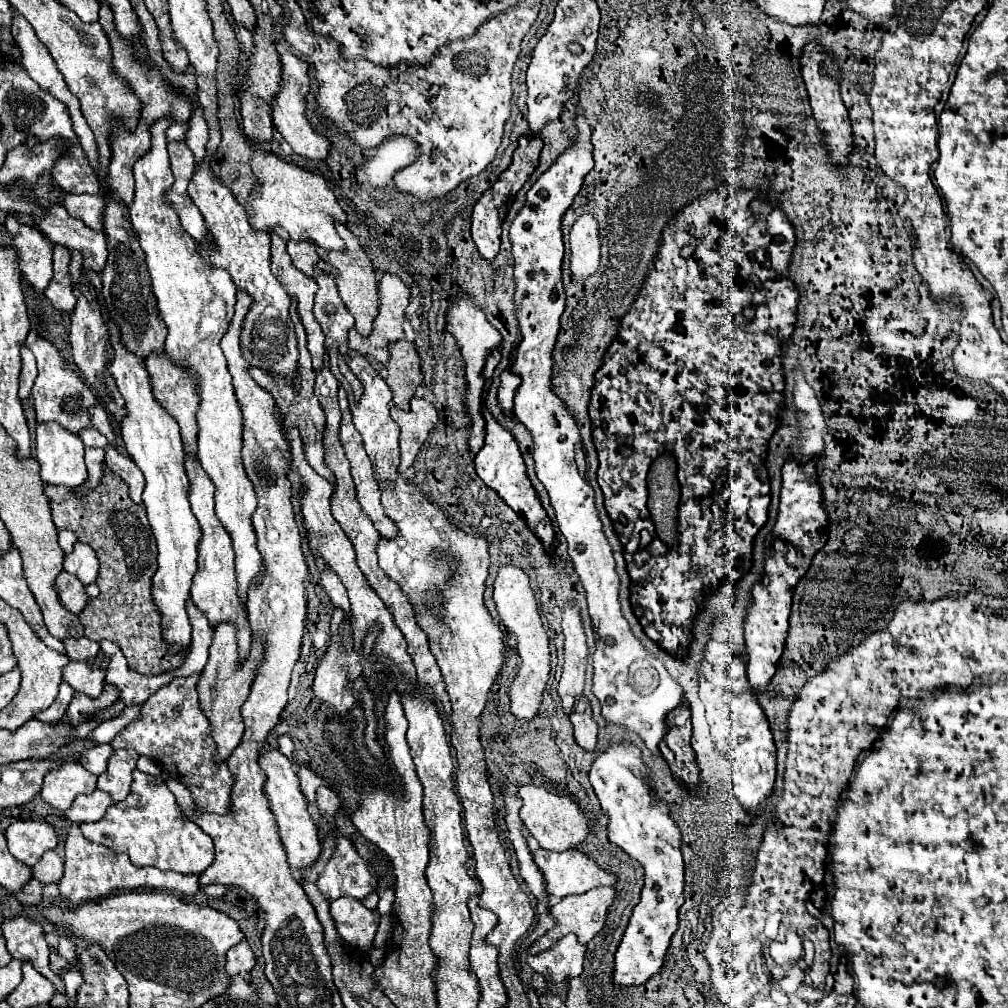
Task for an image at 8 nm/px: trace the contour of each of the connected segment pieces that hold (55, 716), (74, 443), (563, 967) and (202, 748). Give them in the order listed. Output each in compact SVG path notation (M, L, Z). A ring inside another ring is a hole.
M62 683L56 701L50 705L50 709L38 713L36 719L40 719L40 721L60 721L64 717L66 709L68 709L68 703L70 703L72 697L74 697L74 689L70 689L70 685L66 685L66 683Z
M48 421L38 425L36 429L36 459L40 463L40 477L48 485L64 485L78 487L88 479L84 465L84 443L78 435L66 431L56 421Z
M566 935L554 945L554 949L538 955L528 955L526 963L536 973L546 977L546 985L554 995L564 997L568 991L568 981L582 973L584 951L586 945L580 945L576 935Z
M194 673L190 677L174 677L142 705L140 719L130 723L120 735L116 735L110 745L114 749L134 749L140 755L152 757L160 769L164 769L172 779L184 783L190 789L198 809L224 815L230 805L232 775L224 761L214 761L216 743L212 739L210 723L202 715L198 705L198 679L200 673Z

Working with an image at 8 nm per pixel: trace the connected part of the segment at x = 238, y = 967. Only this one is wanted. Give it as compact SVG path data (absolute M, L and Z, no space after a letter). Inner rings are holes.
M240 941L238 945L234 945L228 955L226 955L226 971L230 975L238 975L238 973L250 973L254 969L254 953L250 949L250 945L246 941Z

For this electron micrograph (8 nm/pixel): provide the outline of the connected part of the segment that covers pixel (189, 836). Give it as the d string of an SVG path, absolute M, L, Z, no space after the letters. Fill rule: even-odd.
M138 769L134 771L130 795L118 805L112 805L100 821L82 823L80 829L86 839L112 851L126 853L138 867L150 865L162 871L202 873L214 859L212 839L196 823L182 815L182 809L174 793L166 787L164 779L146 775Z

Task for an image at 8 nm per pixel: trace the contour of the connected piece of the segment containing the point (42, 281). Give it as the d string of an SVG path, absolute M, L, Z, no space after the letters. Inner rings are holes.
M8 215L4 225L14 237L26 281L34 291L44 291L52 279L52 243L38 229L16 221L14 215Z

